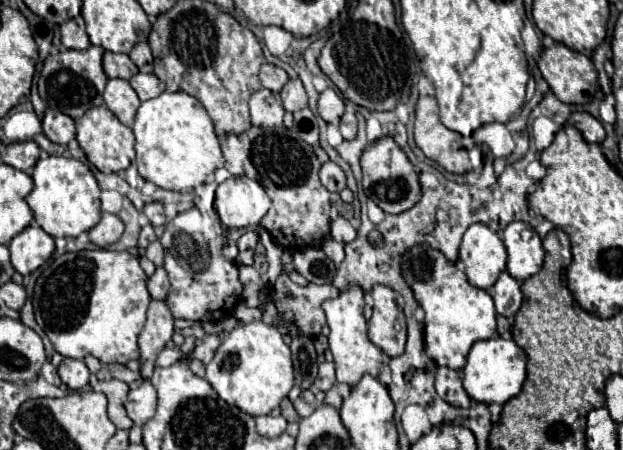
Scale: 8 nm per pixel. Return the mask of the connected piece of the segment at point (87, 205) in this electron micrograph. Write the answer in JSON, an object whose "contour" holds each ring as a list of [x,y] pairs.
{"contour":[[[48,156],[46,160],[38,160],[32,172],[34,180],[34,190],[26,196],[28,206],[34,212],[34,220],[44,228],[55,240],[55,252],[53,257],[61,256],[67,252],[79,252],[86,249],[96,249],[97,246],[89,241],[88,230],[94,228],[100,220],[100,188],[98,182],[92,174],[92,170],[82,164],[76,158],[66,158],[66,156]]]}

